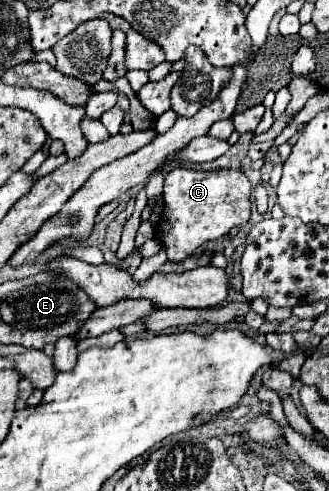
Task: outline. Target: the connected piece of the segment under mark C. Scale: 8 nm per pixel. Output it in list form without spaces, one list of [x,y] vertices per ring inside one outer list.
[[[175,166],[163,186],[165,208],[157,224],[157,238],[167,248],[171,262],[181,262],[193,256],[205,242],[217,240],[233,226],[245,226],[251,216],[251,184],[241,170],[189,170]]]

